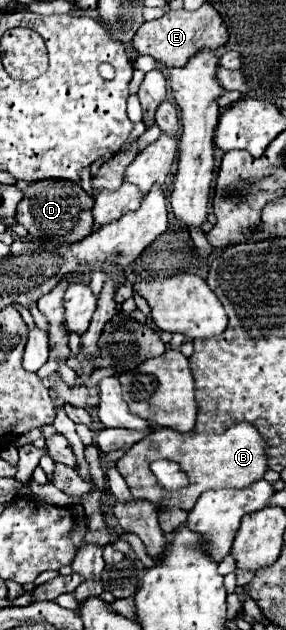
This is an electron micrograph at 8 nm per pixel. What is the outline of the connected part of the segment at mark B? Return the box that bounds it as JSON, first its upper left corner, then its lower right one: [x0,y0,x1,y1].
[116,422,268,510]

